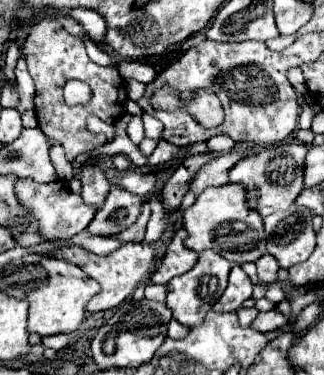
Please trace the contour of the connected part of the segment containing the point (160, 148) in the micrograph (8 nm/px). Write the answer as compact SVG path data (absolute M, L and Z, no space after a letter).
M161 139L161 141L157 143L157 147L155 147L155 151L147 157L147 165L151 165L151 167L163 165L163 163L167 163L167 161L171 161L171 159L181 157L179 153L183 153L183 149L177 149L175 145L171 145L171 143L167 143L165 139Z

